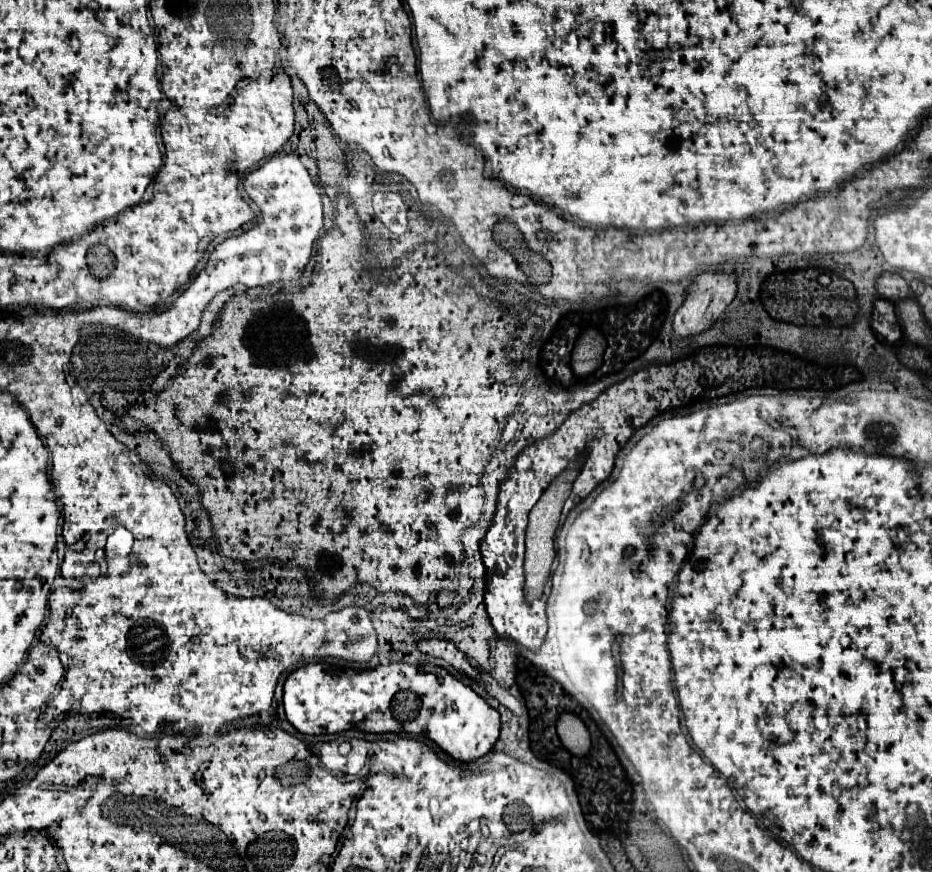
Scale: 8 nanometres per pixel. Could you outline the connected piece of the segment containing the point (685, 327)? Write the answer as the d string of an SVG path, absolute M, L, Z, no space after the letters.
M705 272L699 274L695 284L689 290L689 296L685 300L685 304L677 310L675 318L673 318L673 334L677 338L691 338L697 336L705 330L709 330L713 326L713 322L725 312L725 308L733 302L735 298L735 276L733 274L721 274L721 272Z

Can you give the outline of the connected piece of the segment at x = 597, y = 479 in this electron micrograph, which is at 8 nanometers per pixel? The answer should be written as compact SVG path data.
M711 346L695 356L689 356L673 364L647 366L631 378L627 378L625 382L607 388L595 402L575 410L565 420L565 424L559 426L557 432L525 448L517 456L515 466L509 472L509 478L501 484L493 524L489 526L485 540L481 542L483 564L487 568L489 578L485 590L485 606L495 632L525 648L533 648L535 638L547 632L545 612L539 606L533 606L531 610L523 598L525 528L531 508L537 504L537 500L549 488L549 484L561 472L565 472L567 464L581 462L581 468L573 480L563 514L569 514L569 510L575 508L575 504L583 502L603 480L609 478L615 466L617 452L627 444L631 434L643 428L653 416L665 410L673 410L679 404L691 404L693 400L705 402L717 396L757 388L763 378L763 372L759 370L761 356L757 356L757 352L751 352L751 348L733 346Z

